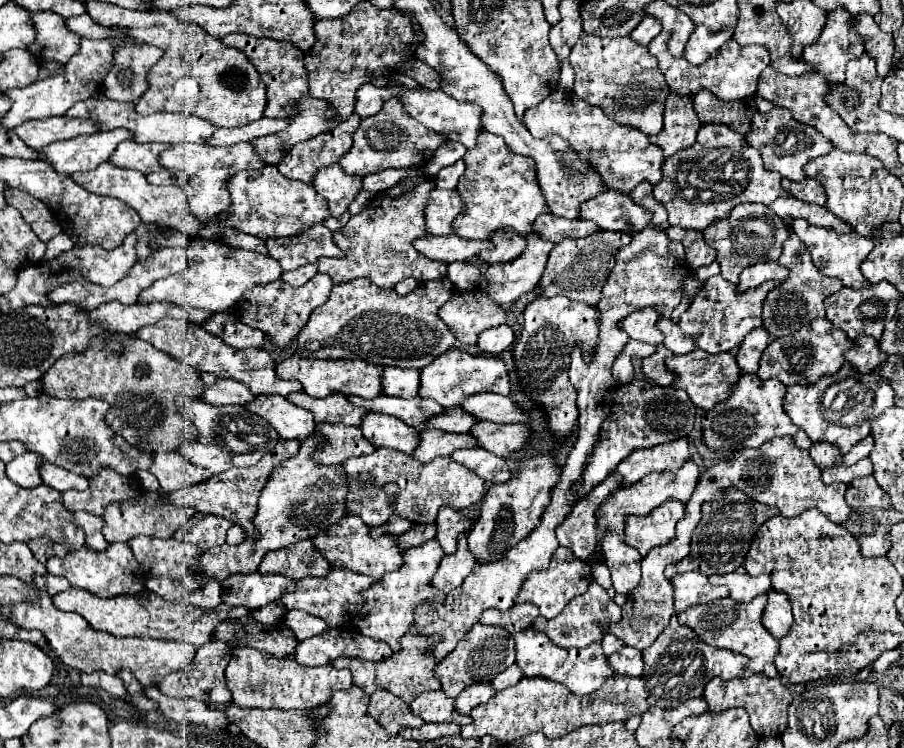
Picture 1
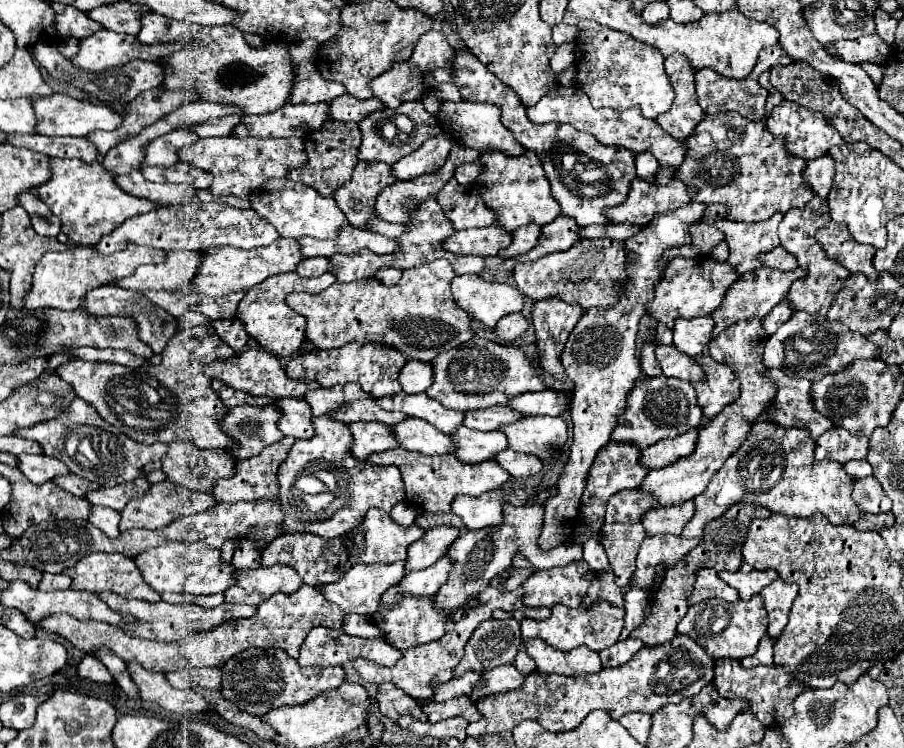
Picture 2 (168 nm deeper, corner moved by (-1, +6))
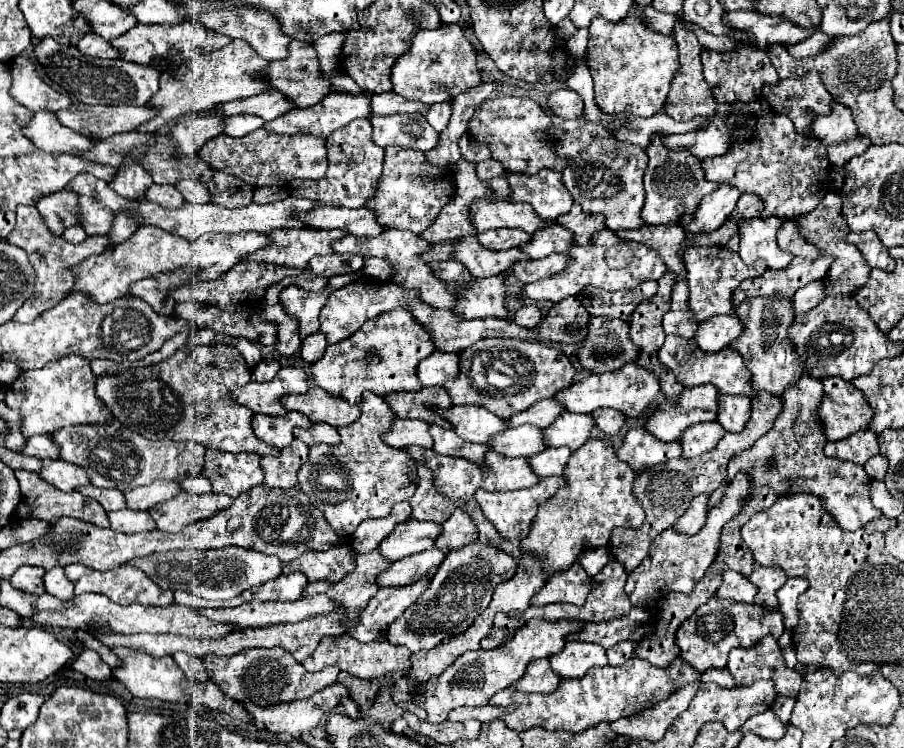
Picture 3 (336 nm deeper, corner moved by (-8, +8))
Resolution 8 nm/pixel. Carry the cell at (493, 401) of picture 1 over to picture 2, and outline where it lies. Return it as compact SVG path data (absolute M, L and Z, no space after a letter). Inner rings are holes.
M543 390L517 396L517 400L511 400L509 406L515 408L517 412L523 412L525 416L537 416L537 414L559 416L569 408L569 404L571 404L569 394L559 390Z

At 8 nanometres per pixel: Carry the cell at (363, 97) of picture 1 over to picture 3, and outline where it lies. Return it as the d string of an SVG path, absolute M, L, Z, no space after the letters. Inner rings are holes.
M442 24L436 30L418 30L410 50L406 50L406 54L402 54L402 58L398 58L392 66L394 92L410 100L426 102L428 106L436 102L450 102L460 92L470 90L480 82L476 50L466 40L458 24Z

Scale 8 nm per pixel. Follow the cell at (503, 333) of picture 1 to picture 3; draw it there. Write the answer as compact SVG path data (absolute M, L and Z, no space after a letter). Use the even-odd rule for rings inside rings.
M526 304L526 306L518 308L518 312L516 312L516 316L514 316L514 322L516 322L518 326L524 326L524 328L530 328L530 330L532 330L532 328L538 326L540 318L542 318L542 312L540 312L536 306Z

